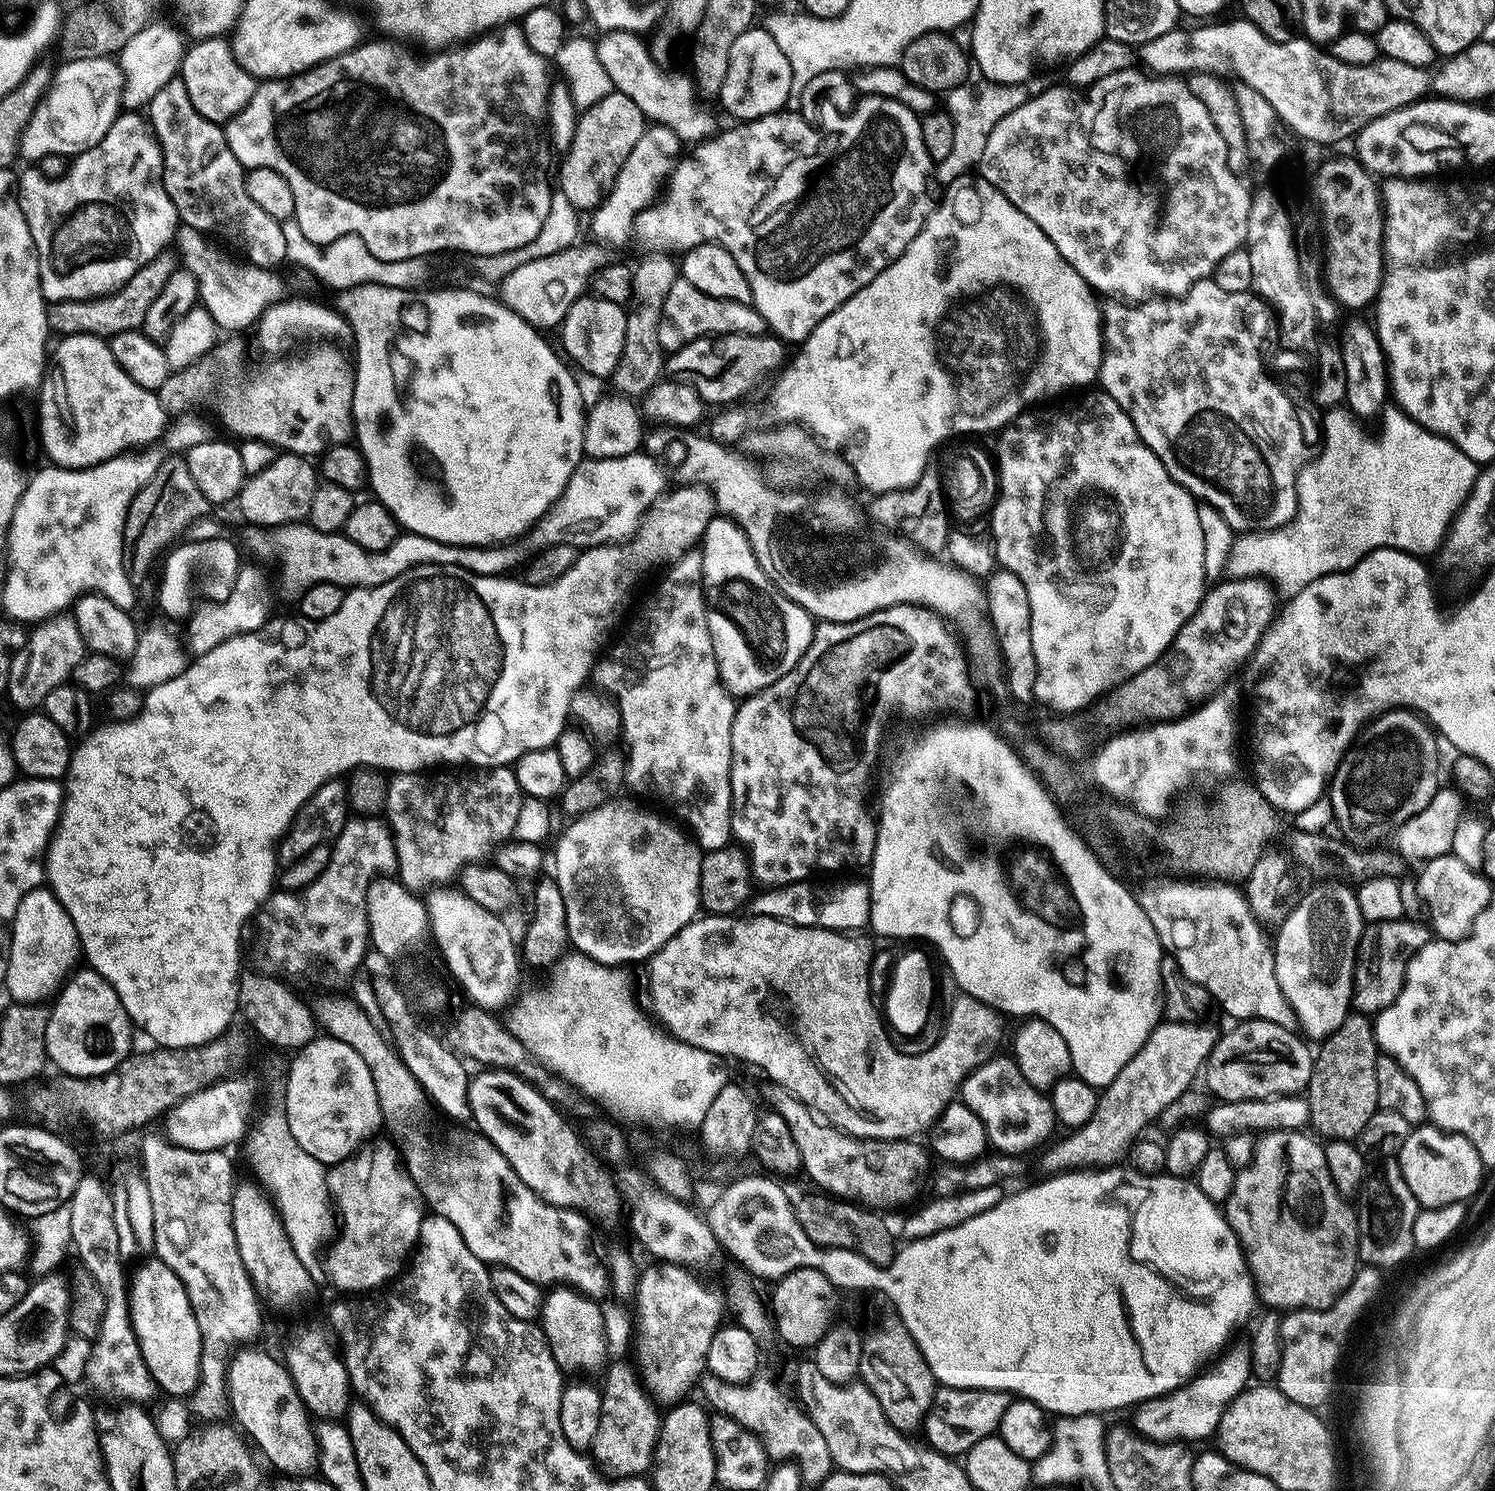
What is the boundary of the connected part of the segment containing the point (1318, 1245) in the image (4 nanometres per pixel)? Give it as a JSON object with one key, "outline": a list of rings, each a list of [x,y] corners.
{"outline":[[[1297,1130],[1295,1132],[1266,1132],[1255,1141],[1252,1149],[1252,1161],[1245,1168],[1239,1169],[1234,1182],[1234,1190],[1230,1190],[1230,1198],[1224,1201],[1222,1211],[1228,1219],[1228,1224],[1234,1230],[1238,1242],[1242,1246],[1244,1256],[1248,1260],[1248,1268],[1252,1272],[1252,1281],[1256,1283],[1256,1295],[1261,1301],[1264,1300],[1269,1309],[1299,1310],[1309,1308],[1310,1310],[1322,1310],[1329,1308],[1337,1298],[1341,1296],[1350,1286],[1350,1282],[1356,1277],[1358,1257],[1360,1254],[1360,1235],[1356,1225],[1355,1207],[1334,1186],[1334,1178],[1330,1178],[1330,1166],[1326,1166],[1326,1154],[1324,1144],[1319,1139],[1311,1140],[1307,1131]]]}

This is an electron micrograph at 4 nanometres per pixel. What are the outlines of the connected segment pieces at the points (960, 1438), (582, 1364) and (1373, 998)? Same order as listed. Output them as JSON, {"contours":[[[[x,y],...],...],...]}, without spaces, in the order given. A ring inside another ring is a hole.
{"contours":[[[[937,1387],[936,1396],[932,1399],[932,1409],[928,1411],[922,1425],[922,1433],[926,1444],[934,1451],[944,1456],[953,1458],[963,1457],[964,1453],[970,1451],[978,1442],[982,1442],[987,1436],[995,1436],[999,1433],[1002,1416],[1006,1414],[1008,1407],[1012,1405],[1013,1397],[1006,1392],[990,1392],[978,1390],[977,1388],[945,1388]]],[[[556,1286],[549,1292],[552,1293],[549,1296],[547,1293],[540,1305],[538,1323],[544,1329],[544,1336],[554,1354],[554,1362],[558,1362],[564,1370],[569,1370],[568,1368],[603,1369],[609,1355],[607,1340],[604,1337],[601,1305],[593,1297],[567,1286]]],[[[1391,920],[1375,925],[1376,932],[1376,969],[1372,972],[1372,980],[1364,980],[1364,972],[1356,971],[1352,979],[1352,1008],[1365,1014],[1379,1014],[1386,1010],[1398,998],[1404,985],[1408,964],[1412,955],[1430,939],[1430,928],[1420,920]]]]}

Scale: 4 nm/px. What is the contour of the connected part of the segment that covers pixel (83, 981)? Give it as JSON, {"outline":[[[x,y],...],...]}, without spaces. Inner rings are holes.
{"outline":[[[87,966],[81,967],[65,979],[55,1000],[56,1005],[53,1003],[50,1008],[50,1024],[46,1026],[46,1050],[48,1060],[56,1063],[65,1072],[65,1077],[101,1076],[114,1070],[122,1061],[128,1059],[133,1051],[134,1025],[126,1014],[118,994],[114,994],[114,990],[110,986],[110,982],[106,982],[106,978],[102,978]]]}

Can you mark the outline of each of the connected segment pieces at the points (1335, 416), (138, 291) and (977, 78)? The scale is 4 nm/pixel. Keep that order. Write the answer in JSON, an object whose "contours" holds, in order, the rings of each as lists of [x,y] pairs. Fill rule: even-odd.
{"contours":[[[[1341,406],[1339,408],[1327,409],[1327,411],[1323,413],[1323,416],[1324,445],[1321,446],[1320,453],[1318,453],[1316,457],[1313,455],[1311,459],[1301,467],[1298,478],[1296,479],[1296,484],[1342,484],[1342,502],[1336,502],[1336,510],[1342,510],[1342,514],[1336,516],[1336,520],[1340,520],[1340,522],[1336,522],[1334,571],[1336,571],[1336,566],[1340,566],[1340,572],[1342,572],[1342,566],[1347,566],[1348,568],[1355,566],[1363,556],[1369,556],[1371,552],[1374,551],[1374,544],[1377,544],[1379,548],[1393,548],[1399,552],[1407,552],[1409,554],[1432,552],[1439,544],[1441,547],[1441,545],[1445,543],[1449,527],[1452,521],[1455,520],[1457,512],[1459,512],[1461,506],[1468,500],[1468,495],[1472,493],[1472,487],[1478,475],[1478,465],[1470,458],[1466,458],[1466,454],[1462,454],[1462,450],[1458,450],[1458,446],[1451,444],[1445,436],[1440,436],[1437,432],[1431,432],[1423,428],[1421,424],[1409,418],[1398,406],[1388,406],[1383,409],[1382,415],[1378,420],[1378,423],[1380,423],[1380,437],[1378,437],[1377,440],[1371,440],[1371,438],[1360,429],[1359,424],[1361,423],[1357,420],[1357,417],[1348,411],[1347,407]],[[1344,510],[1360,510],[1360,514],[1356,512],[1356,514],[1354,514],[1356,518],[1350,520],[1350,512],[1344,514]]],[[[165,250],[158,253],[134,278],[126,281],[115,292],[107,296],[98,296],[95,300],[58,300],[48,308],[48,326],[53,333],[60,332],[61,337],[90,334],[111,338],[123,332],[134,332],[143,329],[146,310],[154,303],[154,298],[162,294],[162,286],[170,282],[170,274],[178,267],[178,256],[175,251]]],[[[975,62],[969,65],[966,79],[952,88],[944,98],[946,110],[951,114],[955,126],[953,149],[948,157],[937,161],[934,168],[934,178],[939,185],[952,184],[958,177],[967,175],[979,165],[990,132],[1002,118],[1027,102],[1030,98],[1028,90],[1029,87],[1023,84],[998,84],[989,81],[982,76],[981,68]]]]}

